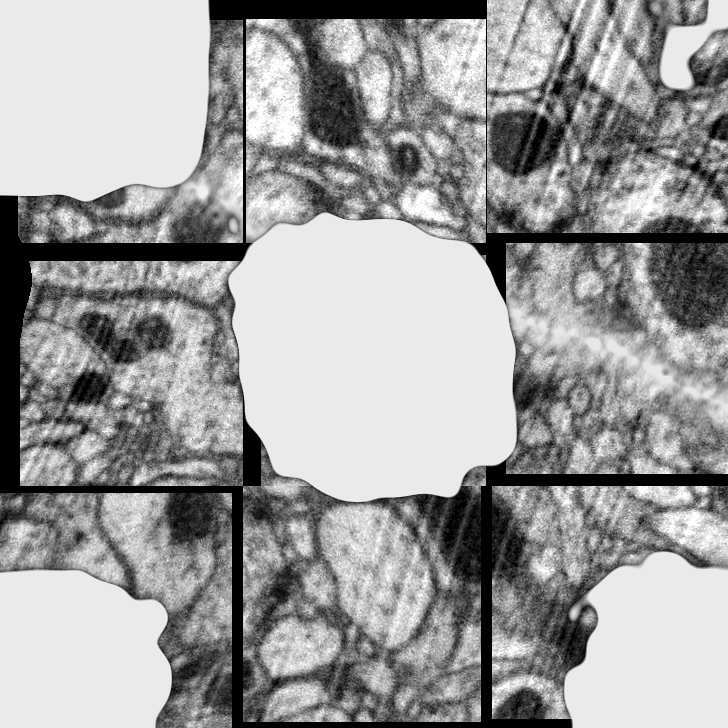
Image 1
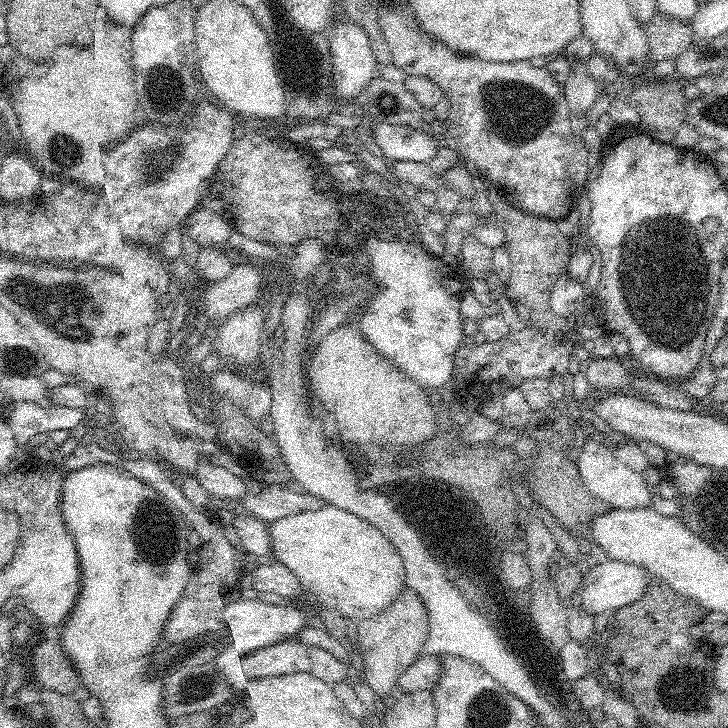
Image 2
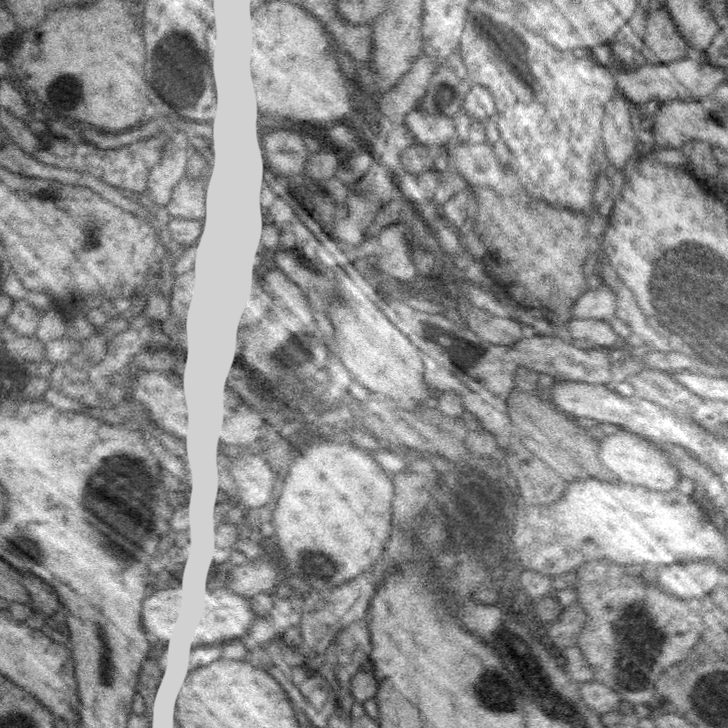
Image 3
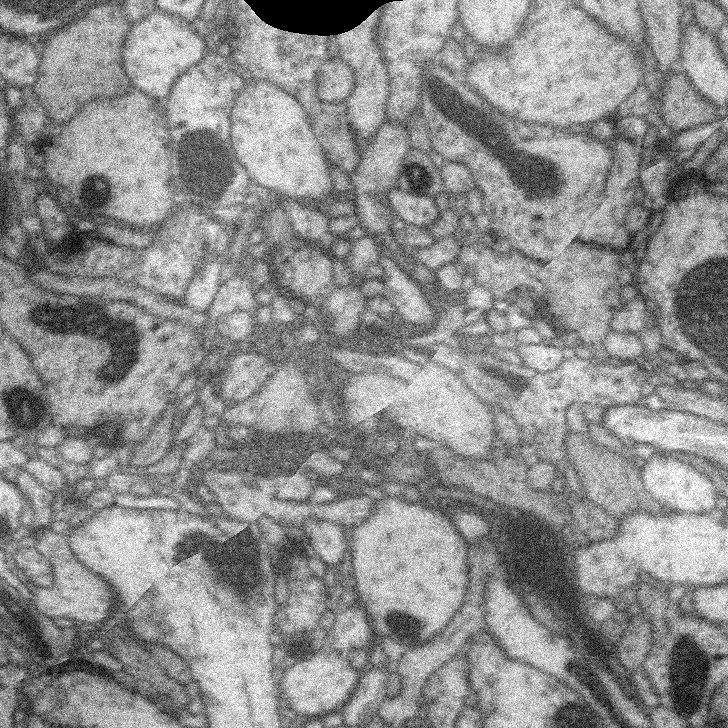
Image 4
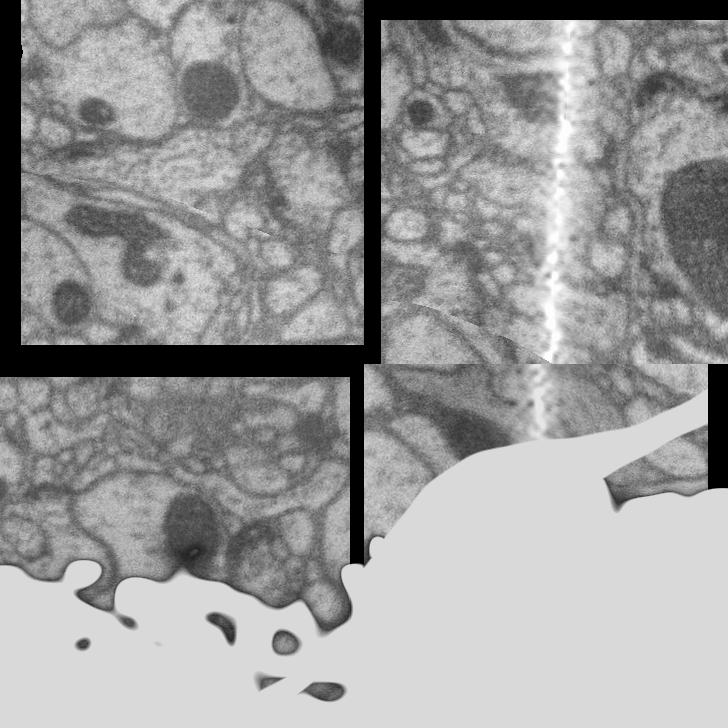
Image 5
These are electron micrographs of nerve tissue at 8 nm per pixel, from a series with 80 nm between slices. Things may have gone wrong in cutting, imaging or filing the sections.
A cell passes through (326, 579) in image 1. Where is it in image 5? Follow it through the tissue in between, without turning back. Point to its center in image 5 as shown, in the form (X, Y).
(320, 602)

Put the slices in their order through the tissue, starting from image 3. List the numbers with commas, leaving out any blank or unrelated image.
3, 4, 5, 2, 1

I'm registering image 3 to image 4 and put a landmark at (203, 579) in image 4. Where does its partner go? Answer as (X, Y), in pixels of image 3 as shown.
(83, 513)

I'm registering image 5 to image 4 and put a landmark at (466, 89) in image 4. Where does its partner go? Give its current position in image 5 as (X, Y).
(462, 26)

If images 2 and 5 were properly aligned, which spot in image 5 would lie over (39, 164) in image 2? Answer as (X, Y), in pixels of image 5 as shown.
(73, 119)

